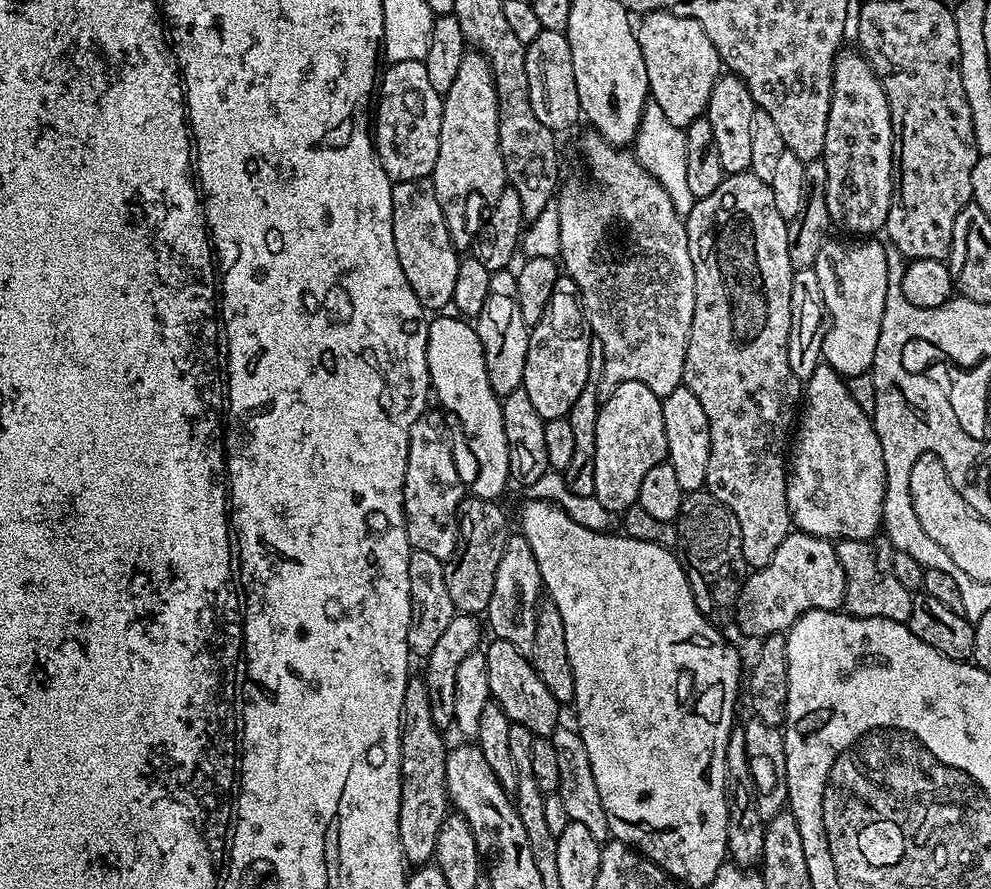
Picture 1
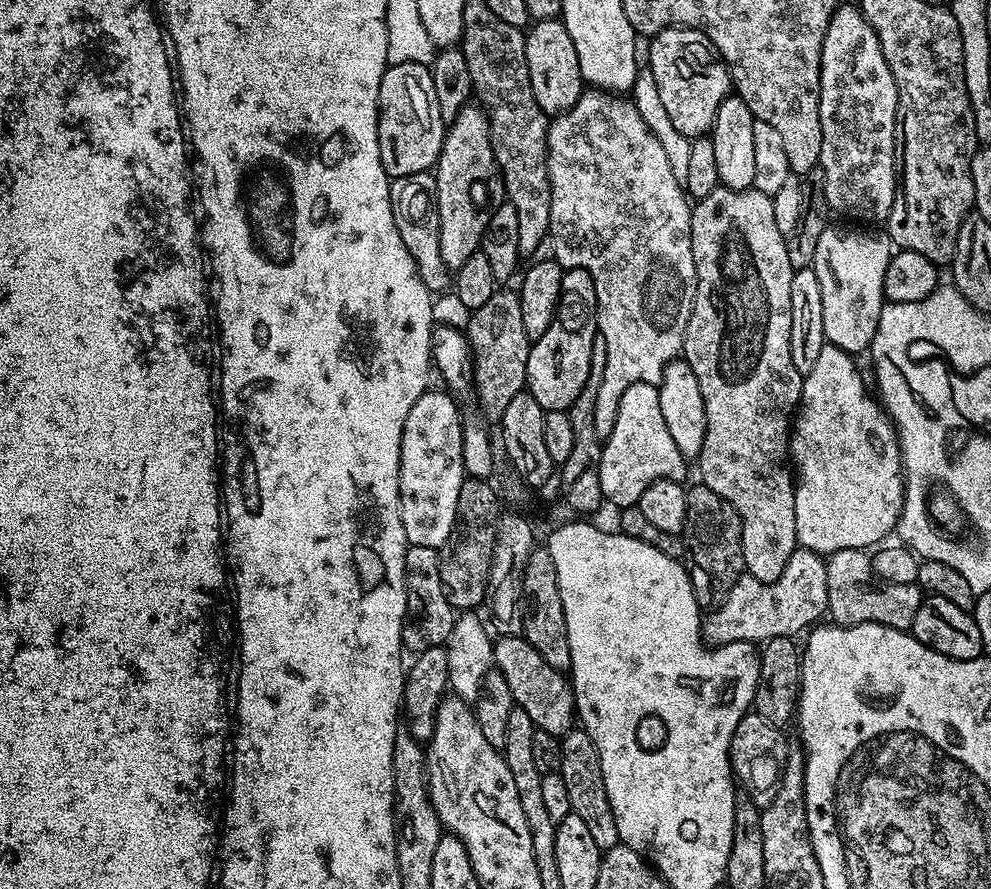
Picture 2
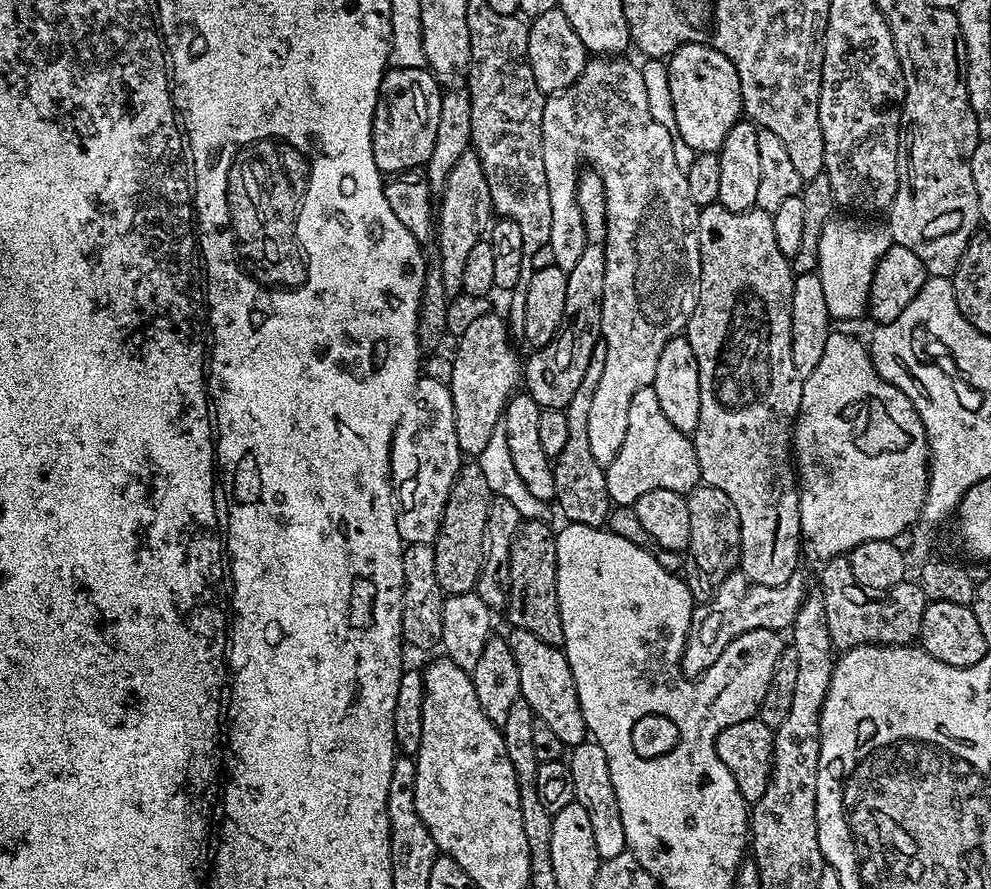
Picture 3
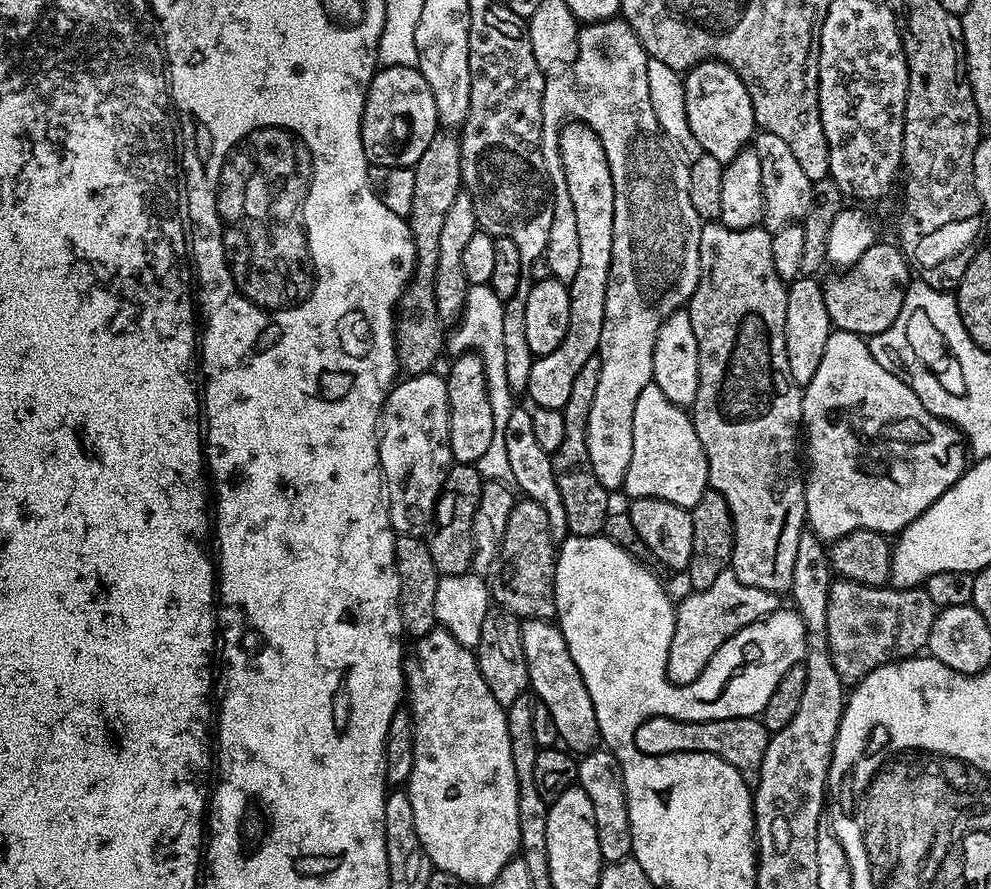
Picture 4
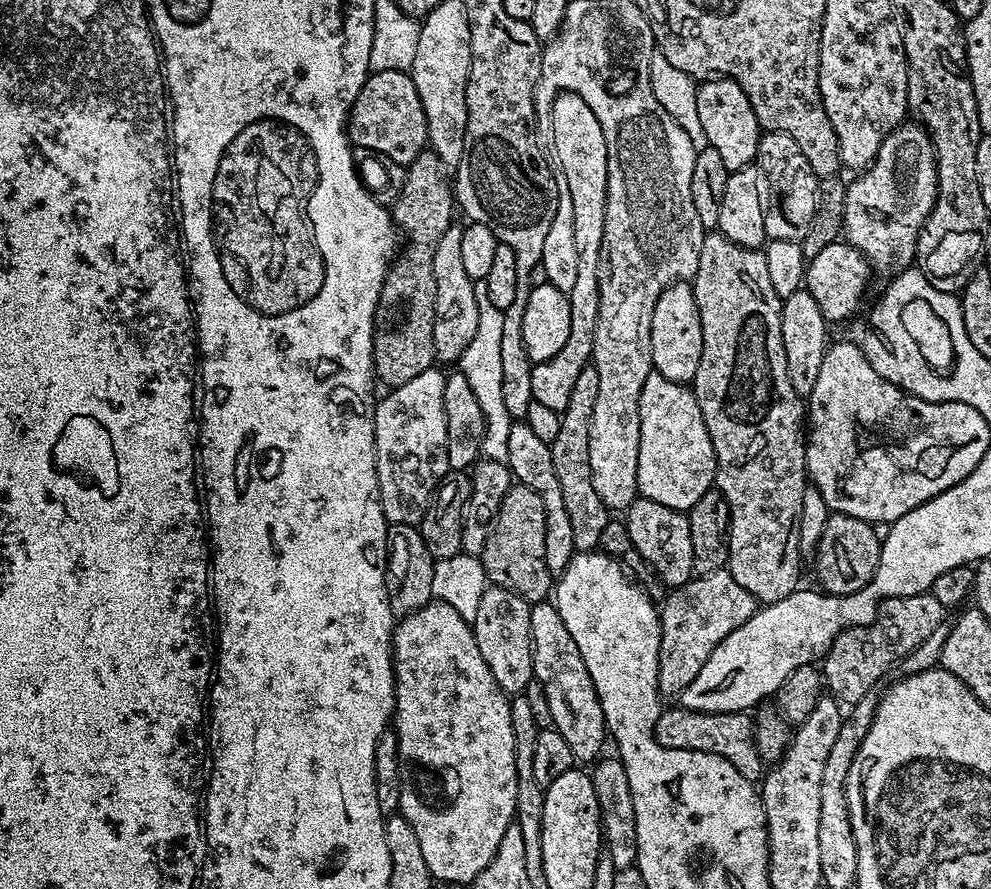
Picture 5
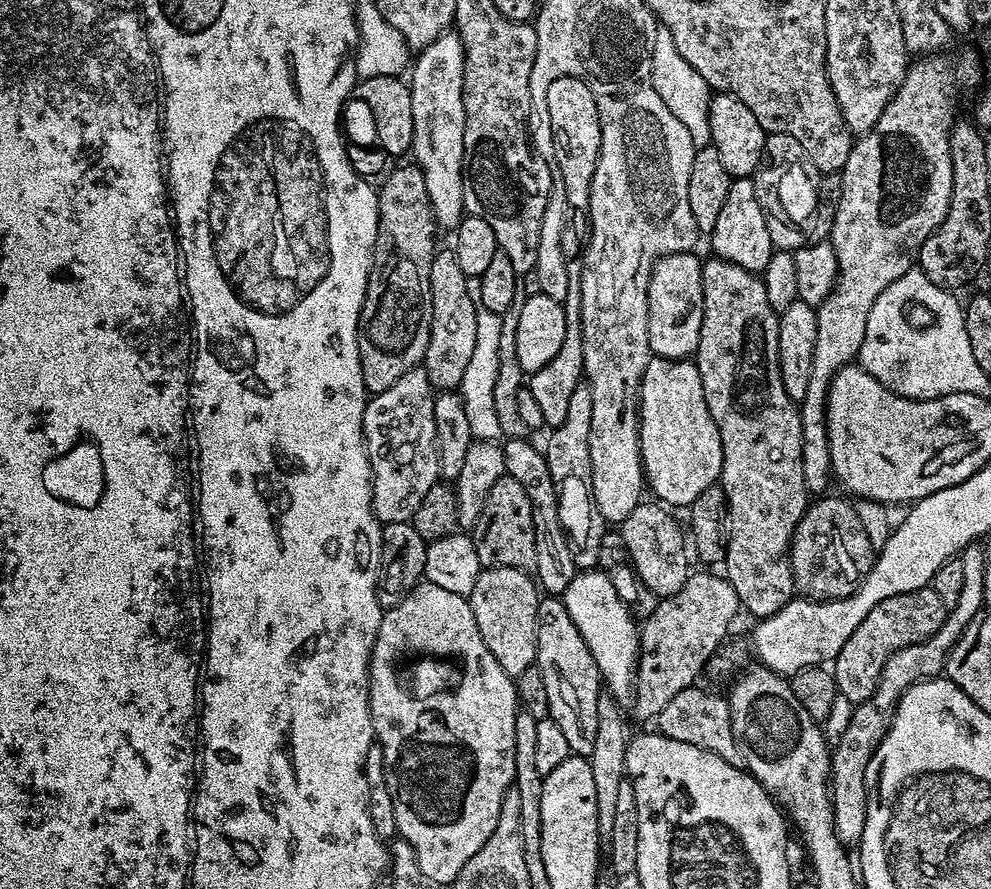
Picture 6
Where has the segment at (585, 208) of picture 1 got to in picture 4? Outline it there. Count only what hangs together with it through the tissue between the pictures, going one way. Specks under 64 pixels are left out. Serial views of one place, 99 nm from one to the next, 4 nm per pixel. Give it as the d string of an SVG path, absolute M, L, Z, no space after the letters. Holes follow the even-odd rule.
M613 18L611 20L599 20L596 24L584 24L580 29L580 37L574 45L576 52L576 61L572 64L572 73L569 76L552 76L545 79L543 98L542 98L542 122L543 130L540 131L540 149L542 150L543 162L546 165L546 174L548 181L552 184L552 201L554 202L554 222L550 226L550 242L548 248L544 251L543 257L549 262L549 270L555 279L571 282L578 274L578 226L574 223L574 206L570 206L570 190L566 187L566 174L562 170L562 158L560 150L561 130L568 123L588 124L598 134L602 146L606 150L606 158L610 162L610 170L614 178L614 250L612 251L612 261L610 262L610 278L608 279L608 289L606 290L606 314L602 322L602 338L598 355L600 358L600 381L598 382L598 391L594 393L594 406L590 406L590 418L588 419L588 449L590 450L590 466L594 466L594 474L598 482L609 490L619 489L626 478L626 470L630 466L630 454L634 454L634 406L638 402L638 394L646 385L652 383L652 359L654 358L654 342L660 329L660 323L669 319L676 307L687 305L692 299L694 290L700 281L700 230L701 218L698 210L690 206L690 174L688 173L688 164L685 157L681 155L672 139L669 138L658 118L652 109L650 102L650 86L646 86L646 70L648 69L649 55L648 51L640 45L638 34L622 18Z

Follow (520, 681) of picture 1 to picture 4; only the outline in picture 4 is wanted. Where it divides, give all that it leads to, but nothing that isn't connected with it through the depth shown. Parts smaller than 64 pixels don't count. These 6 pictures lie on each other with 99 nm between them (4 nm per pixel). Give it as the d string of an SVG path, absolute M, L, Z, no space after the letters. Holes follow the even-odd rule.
M526 620L521 623L522 648L524 656L528 660L528 682L535 699L544 704L550 710L550 716L554 718L554 726L558 726L558 740L567 751L573 754L587 754L595 752L601 747L600 735L601 717L594 710L594 702L590 702L590 690L586 690L586 682L574 662L570 658L568 643L559 627L552 620Z

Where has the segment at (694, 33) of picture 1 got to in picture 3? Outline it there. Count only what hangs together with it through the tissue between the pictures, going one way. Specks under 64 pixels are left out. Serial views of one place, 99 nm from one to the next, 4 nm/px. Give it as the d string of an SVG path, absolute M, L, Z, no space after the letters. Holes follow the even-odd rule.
M682 44L667 57L666 63L670 80L670 99L674 102L675 135L680 136L682 142L686 142L686 146L690 146L696 152L719 153L722 142L726 140L726 134L730 132L730 126L742 119L744 99L740 93L738 70L734 70L726 54L714 50L709 44Z

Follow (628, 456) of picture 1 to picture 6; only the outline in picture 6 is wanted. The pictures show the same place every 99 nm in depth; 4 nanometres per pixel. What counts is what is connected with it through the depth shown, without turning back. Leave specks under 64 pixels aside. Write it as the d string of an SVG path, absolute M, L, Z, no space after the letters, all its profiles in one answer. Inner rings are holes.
M661 356L649 359L644 367L644 376L640 379L639 399L660 400L642 412L642 436L646 441L646 451L642 456L647 487L657 501L665 505L684 504L691 506L699 492L715 485L722 470L722 438L710 410L706 406L706 390L702 390L702 374L691 359L667 360Z

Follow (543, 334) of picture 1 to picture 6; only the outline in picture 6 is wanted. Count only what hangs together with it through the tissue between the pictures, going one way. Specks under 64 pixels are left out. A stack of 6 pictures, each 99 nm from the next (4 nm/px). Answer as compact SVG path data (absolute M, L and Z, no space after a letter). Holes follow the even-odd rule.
M579 76L555 78L546 90L546 110L550 110L550 130L554 146L550 153L555 171L562 174L562 186L566 190L566 202L569 206L568 218L564 222L564 233L560 249L568 261L570 290L563 298L564 317L566 318L566 338L562 346L546 362L546 366L536 368L531 373L526 387L534 394L542 410L542 418L549 429L562 426L570 407L570 398L574 395L574 386L582 383L584 376L584 355L582 354L582 266L584 247L588 245L590 223L588 207L590 206L590 182L594 178L594 166L600 153L600 119L598 106L592 93L592 87ZM556 159L556 164L555 160Z

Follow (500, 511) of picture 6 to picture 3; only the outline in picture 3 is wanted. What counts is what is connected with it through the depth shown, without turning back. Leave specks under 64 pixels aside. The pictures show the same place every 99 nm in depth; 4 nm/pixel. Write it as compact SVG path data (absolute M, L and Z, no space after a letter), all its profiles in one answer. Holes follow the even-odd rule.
M524 520L510 546L506 605L509 625L512 628L530 630L530 634L538 634L538 638L542 638L542 642L547 644L563 645L564 627L560 617L557 582L558 550L553 525L542 521Z

